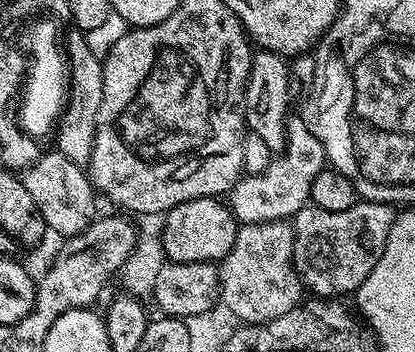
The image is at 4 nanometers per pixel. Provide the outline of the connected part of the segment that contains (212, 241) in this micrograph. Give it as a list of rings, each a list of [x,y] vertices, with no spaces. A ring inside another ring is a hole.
[[[219,197],[186,200],[169,210],[164,218],[161,240],[169,262],[219,263],[230,252],[230,248],[234,248],[238,223],[231,209]]]

